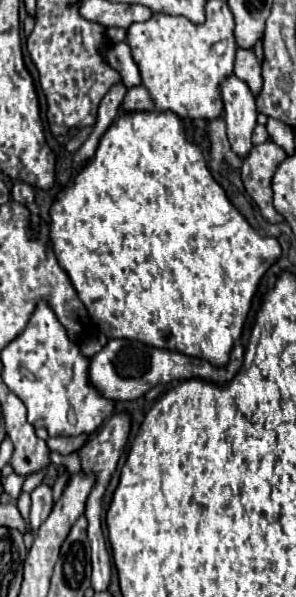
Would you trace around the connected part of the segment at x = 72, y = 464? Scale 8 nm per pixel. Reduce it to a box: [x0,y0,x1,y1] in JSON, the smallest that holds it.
[49,451,81,477]

